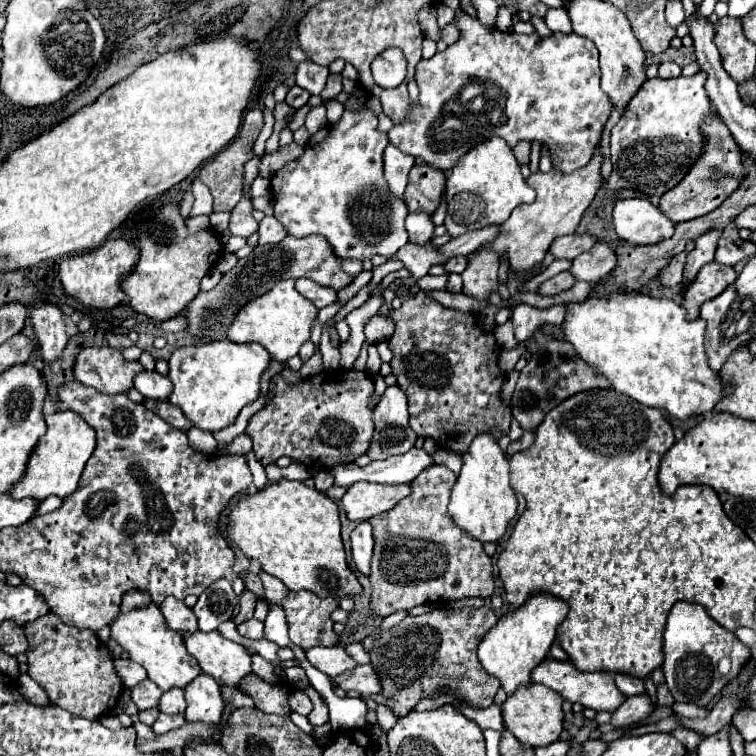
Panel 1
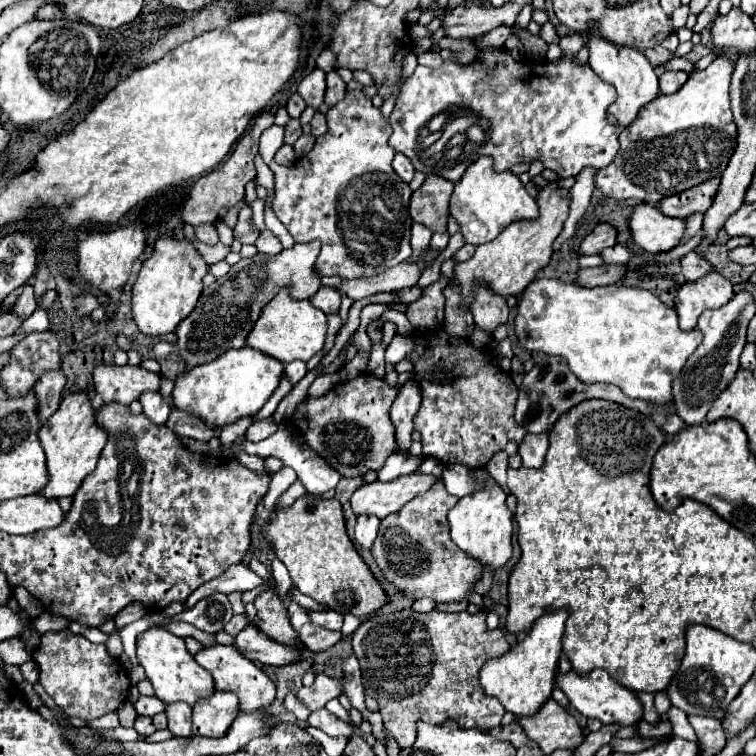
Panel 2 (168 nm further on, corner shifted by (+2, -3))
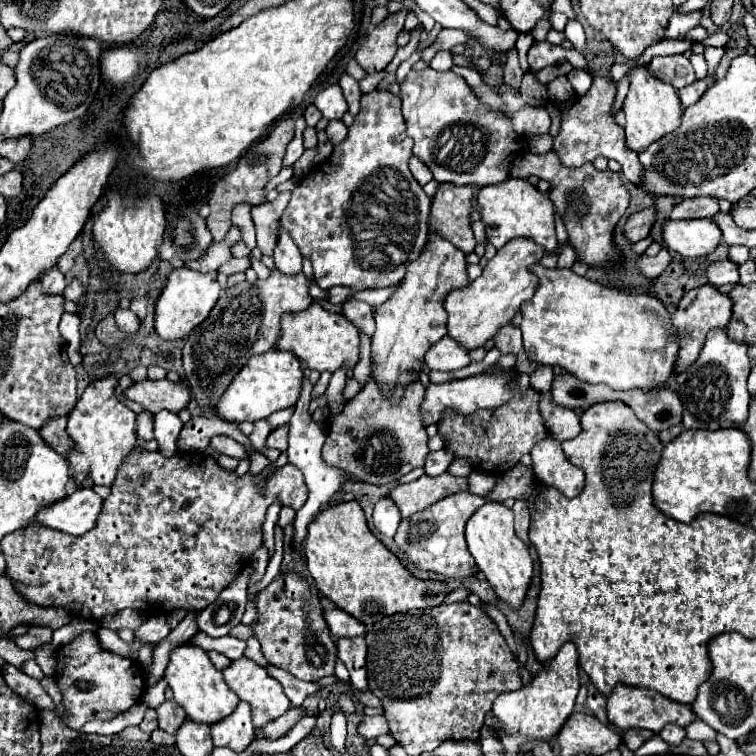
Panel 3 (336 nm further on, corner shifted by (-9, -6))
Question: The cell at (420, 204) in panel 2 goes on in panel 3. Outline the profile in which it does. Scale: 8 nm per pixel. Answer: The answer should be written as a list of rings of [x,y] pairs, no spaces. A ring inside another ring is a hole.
[[[441,183],[431,205],[429,229],[451,241],[463,253],[471,253],[475,249],[475,239],[471,231],[471,201],[473,191],[469,185],[453,185]]]

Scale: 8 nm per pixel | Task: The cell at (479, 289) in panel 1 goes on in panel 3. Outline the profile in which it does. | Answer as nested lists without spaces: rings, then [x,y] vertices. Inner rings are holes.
[[[507,323],[499,329],[499,335],[493,337],[495,341],[495,347],[501,349],[501,353],[519,353],[519,349],[523,347],[521,343],[521,333],[519,333],[519,327]]]

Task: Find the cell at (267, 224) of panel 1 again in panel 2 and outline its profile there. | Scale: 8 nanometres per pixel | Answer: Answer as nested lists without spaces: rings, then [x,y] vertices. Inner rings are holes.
[[[270,230],[260,232],[260,236],[258,236],[258,240],[256,240],[256,248],[258,248],[258,252],[268,254],[268,256],[272,256],[272,254],[280,254],[280,252],[284,250],[282,244],[280,244],[280,240],[278,240]]]

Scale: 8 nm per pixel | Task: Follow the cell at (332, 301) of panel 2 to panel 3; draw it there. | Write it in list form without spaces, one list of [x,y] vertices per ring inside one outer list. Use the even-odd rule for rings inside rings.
[[[349,299],[343,303],[343,315],[355,323],[355,327],[367,331],[367,335],[371,337],[375,331],[375,321],[373,321],[373,313],[371,313],[371,305],[365,301],[357,301],[357,299]]]

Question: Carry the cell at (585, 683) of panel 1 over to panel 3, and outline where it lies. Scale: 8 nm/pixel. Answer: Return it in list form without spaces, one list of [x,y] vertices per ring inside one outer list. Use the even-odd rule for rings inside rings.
[[[623,683],[615,685],[615,689],[607,697],[607,717],[615,727],[619,727],[623,731],[649,729],[653,733],[659,733],[663,729],[663,725],[667,725],[667,723],[675,723],[679,727],[685,727],[691,721],[695,721],[695,715],[693,715],[689,705],[675,703],[675,701],[671,701],[671,699],[663,697],[661,693],[655,693],[651,689],[631,687],[631,685],[623,685]]]

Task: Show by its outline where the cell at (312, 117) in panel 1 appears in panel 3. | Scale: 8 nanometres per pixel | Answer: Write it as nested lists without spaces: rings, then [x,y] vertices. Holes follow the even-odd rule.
[[[331,121],[327,125],[327,131],[325,133],[327,133],[329,141],[335,145],[335,143],[341,143],[347,137],[347,127],[345,127],[343,121]]]

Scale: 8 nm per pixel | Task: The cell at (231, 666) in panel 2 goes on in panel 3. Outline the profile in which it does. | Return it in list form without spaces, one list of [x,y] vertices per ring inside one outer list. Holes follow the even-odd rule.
[[[249,657],[231,661],[231,665],[223,669],[223,677],[237,697],[251,705],[253,725],[257,729],[289,709],[289,697],[283,693],[281,683]]]

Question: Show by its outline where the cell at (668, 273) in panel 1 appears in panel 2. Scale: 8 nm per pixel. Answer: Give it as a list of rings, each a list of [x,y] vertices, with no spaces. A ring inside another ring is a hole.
[[[690,252],[682,258],[682,274],[686,280],[698,280],[706,274],[710,274],[712,270],[716,270],[704,256],[696,254],[696,252]]]

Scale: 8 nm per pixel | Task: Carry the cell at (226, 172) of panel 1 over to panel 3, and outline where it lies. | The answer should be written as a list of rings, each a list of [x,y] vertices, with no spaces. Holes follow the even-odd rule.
[[[283,119],[277,123],[277,127],[259,143],[255,143],[237,163],[237,167],[233,171],[229,171],[213,189],[211,197],[209,197],[209,207],[211,213],[207,217],[207,229],[211,229],[213,241],[221,241],[225,237],[225,233],[231,227],[231,209],[237,203],[251,203],[251,205],[259,205],[265,201],[263,195],[263,187],[265,183],[275,177],[281,171],[281,159],[285,155],[285,147],[287,143],[293,139],[293,119]]]

